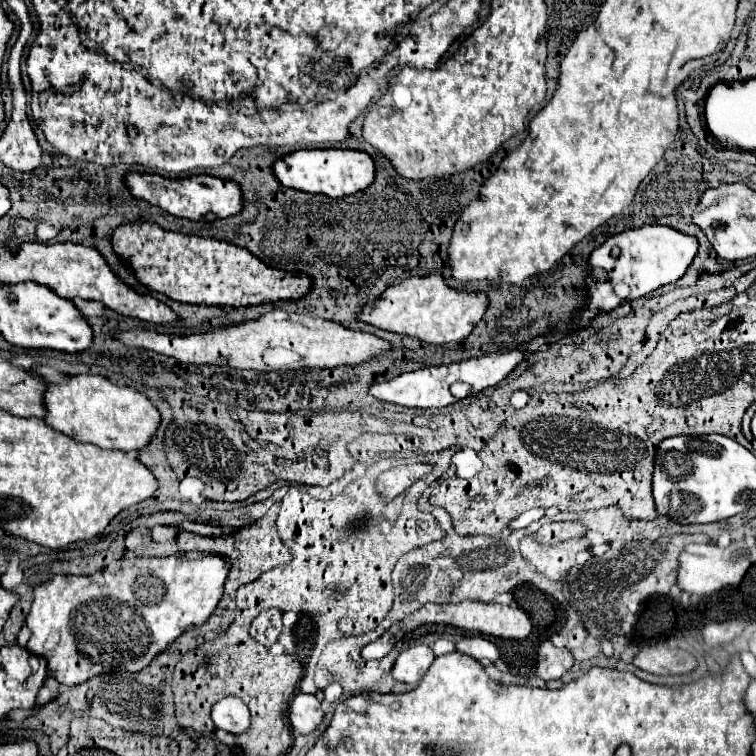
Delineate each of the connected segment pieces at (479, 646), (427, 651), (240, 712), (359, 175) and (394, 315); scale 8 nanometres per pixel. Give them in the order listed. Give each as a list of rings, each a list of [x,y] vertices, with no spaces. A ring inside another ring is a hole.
[[[470,636],[470,638],[464,638],[456,644],[456,650],[462,652],[462,654],[468,654],[476,660],[482,660],[482,658],[488,658],[490,662],[496,662],[500,658],[498,654],[498,648],[486,640],[486,638],[480,638],[480,636]]]
[[[420,644],[420,646],[412,646],[408,650],[404,650],[392,668],[392,676],[398,682],[406,682],[406,684],[416,684],[422,680],[422,676],[426,674],[426,670],[430,668],[430,664],[434,662],[434,652],[430,646]]]
[[[226,696],[226,698],[218,700],[212,706],[210,718],[212,718],[216,728],[226,730],[230,734],[242,734],[250,726],[248,706],[240,698],[236,698],[236,696]]]
[[[296,150],[272,164],[276,180],[286,188],[296,188],[310,194],[326,194],[344,198],[364,190],[374,180],[374,162],[366,152],[358,150]]]
[[[432,272],[422,278],[406,278],[400,284],[388,286],[388,290],[380,294],[380,298],[360,310],[360,320],[394,334],[416,338],[426,344],[448,344],[464,340],[482,320],[486,308],[488,298],[484,294],[452,290],[444,284],[438,272]]]

